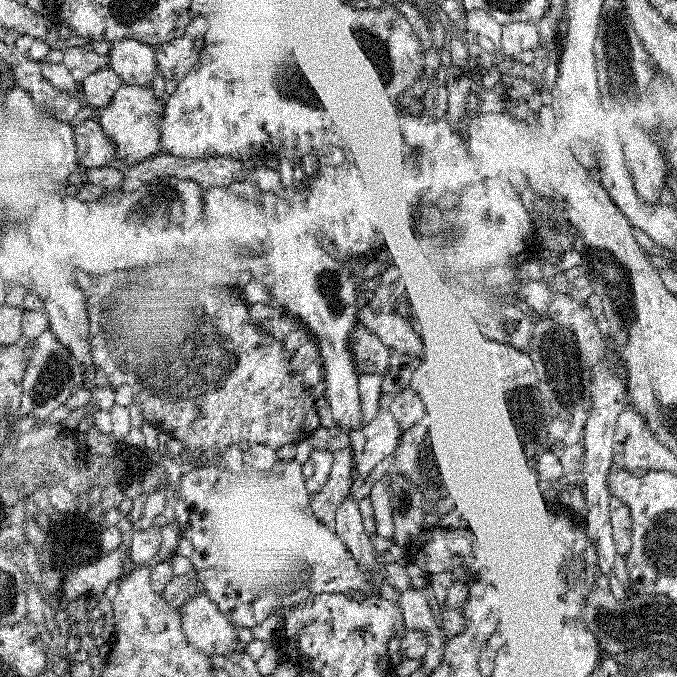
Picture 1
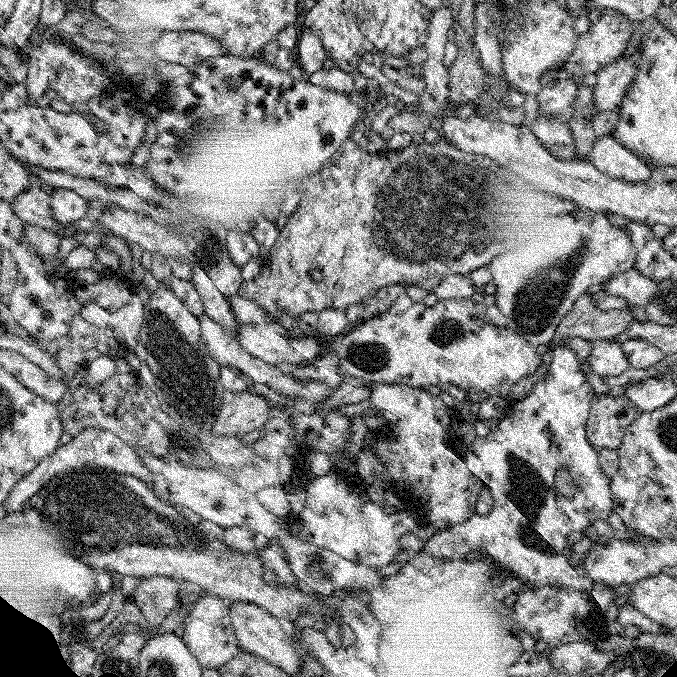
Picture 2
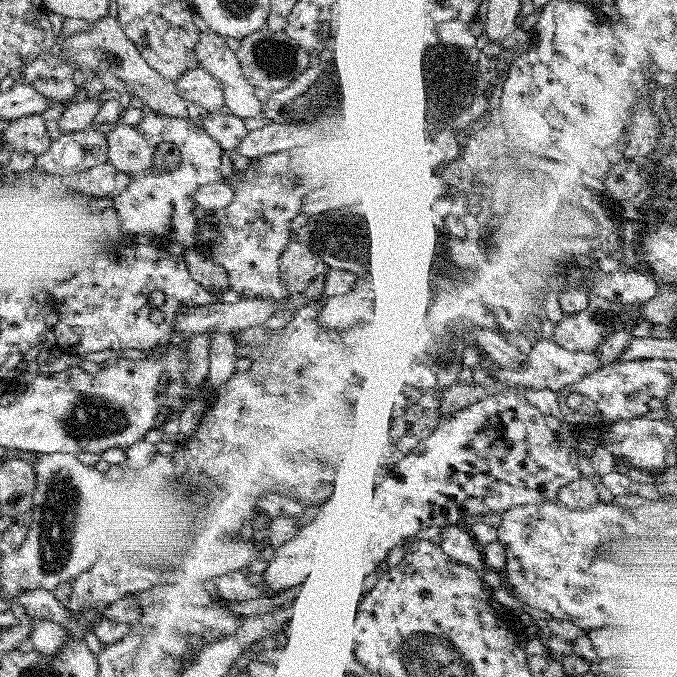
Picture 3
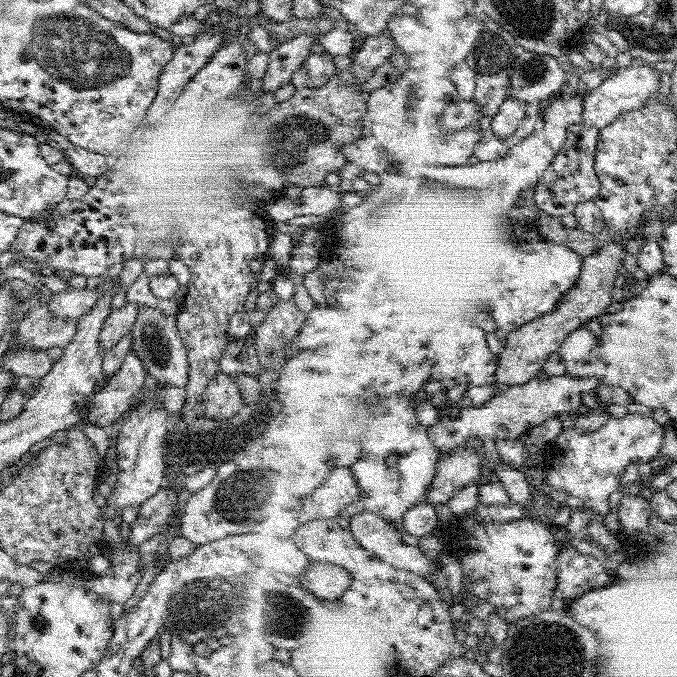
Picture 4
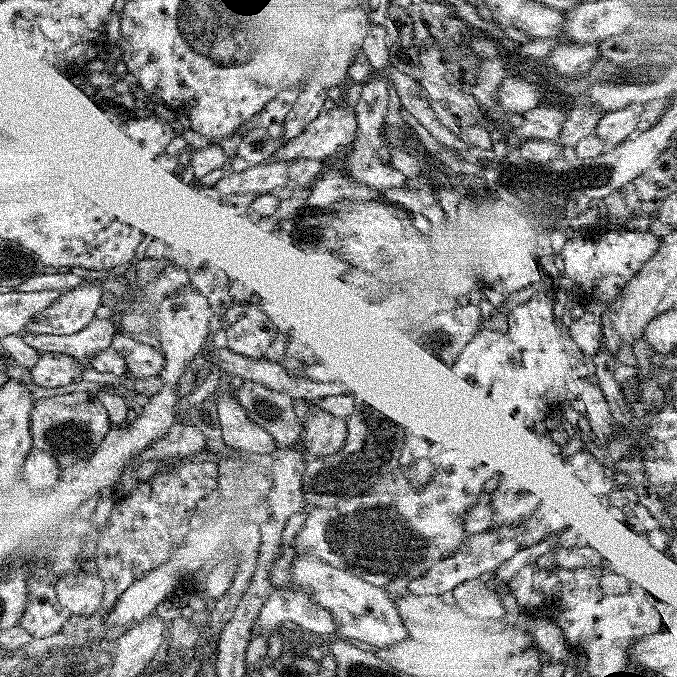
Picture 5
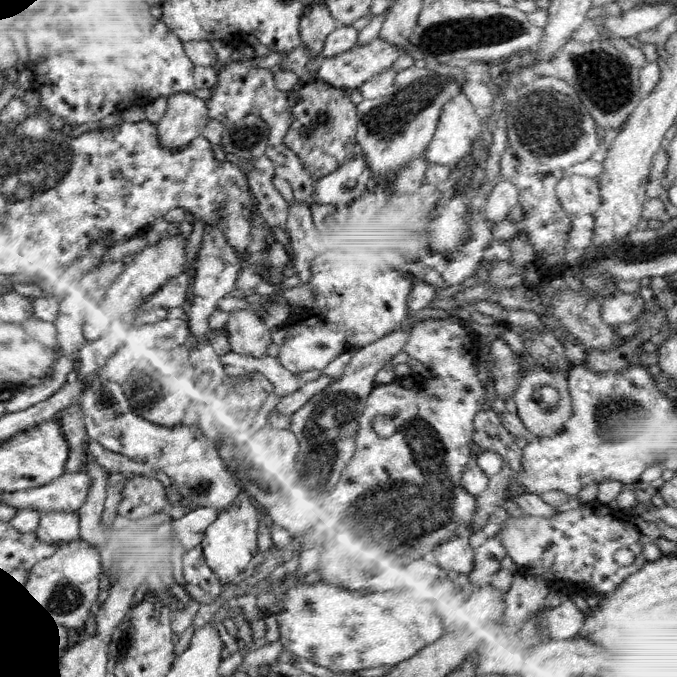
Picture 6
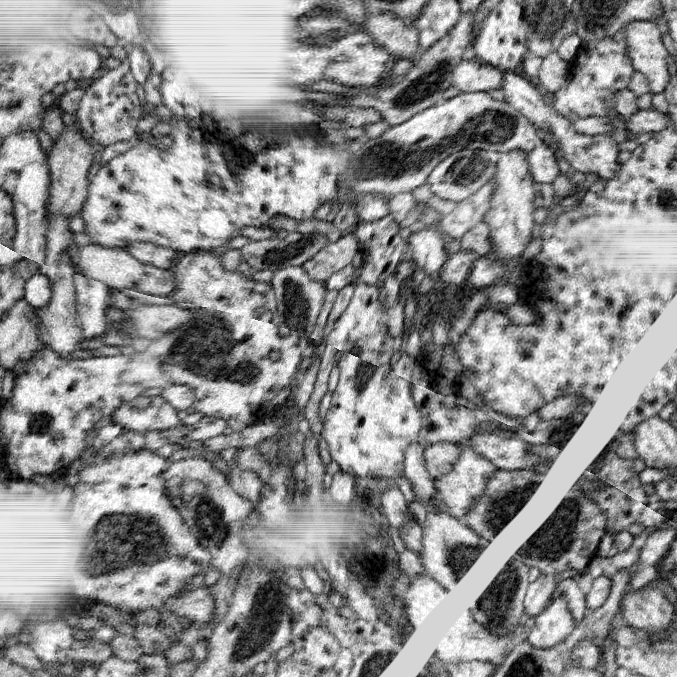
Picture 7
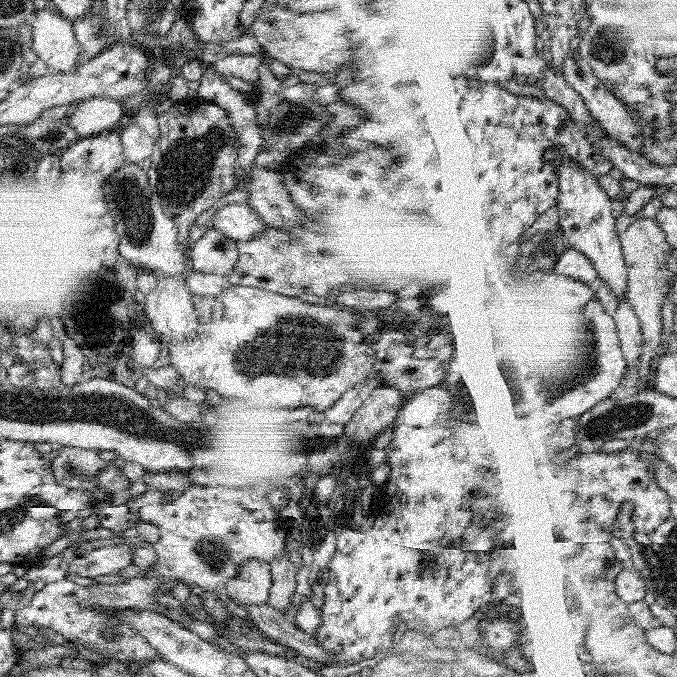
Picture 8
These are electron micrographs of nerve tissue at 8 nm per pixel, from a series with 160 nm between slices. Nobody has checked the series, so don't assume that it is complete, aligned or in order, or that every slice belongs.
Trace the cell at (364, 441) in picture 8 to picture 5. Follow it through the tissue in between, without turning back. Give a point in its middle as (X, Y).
(326, 435)

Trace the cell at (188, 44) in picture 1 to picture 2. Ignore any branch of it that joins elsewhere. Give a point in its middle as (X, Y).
(610, 416)

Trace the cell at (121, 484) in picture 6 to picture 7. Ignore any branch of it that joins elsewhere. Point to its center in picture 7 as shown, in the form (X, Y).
(399, 39)

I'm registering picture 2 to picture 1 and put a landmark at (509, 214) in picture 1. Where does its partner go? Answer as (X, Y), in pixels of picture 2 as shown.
(345, 540)

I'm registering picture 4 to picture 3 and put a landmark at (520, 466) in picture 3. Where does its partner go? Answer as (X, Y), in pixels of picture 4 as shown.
(62, 227)

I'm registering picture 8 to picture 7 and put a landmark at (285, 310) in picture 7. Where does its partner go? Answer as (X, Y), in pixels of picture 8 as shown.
(296, 473)

